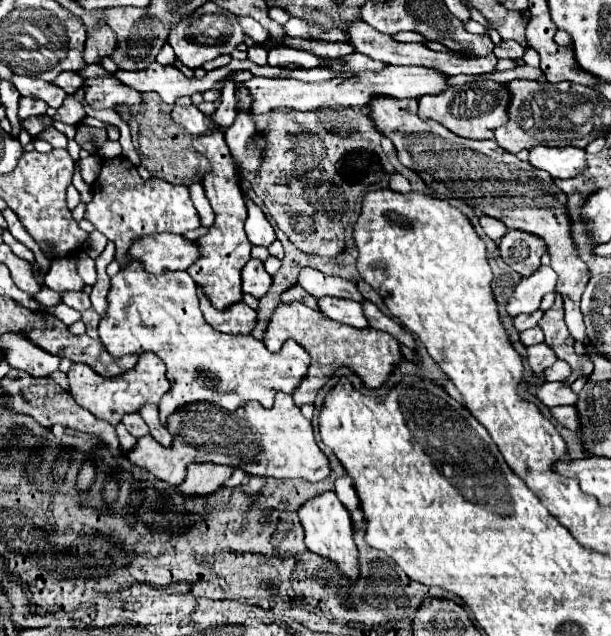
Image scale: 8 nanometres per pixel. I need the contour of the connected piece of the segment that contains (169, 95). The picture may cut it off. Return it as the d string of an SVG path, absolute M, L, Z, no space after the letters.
M232 59L229 64L223 67L207 71L204 78L186 78L178 68L174 68L174 66L162 66L162 64L158 64L158 62L148 64L148 66L146 66L144 70L140 70L140 72L124 72L124 70L120 70L120 72L116 72L116 74L108 74L108 72L104 72L104 76L116 76L120 82L124 82L126 86L136 88L138 92L158 92L158 94L160 94L160 98L162 98L166 104L174 104L174 102L176 102L176 98L180 98L180 96L192 96L192 94L196 94L196 92L206 92L206 90L210 90L210 88L212 88L212 86L214 86L214 84L222 77L228 75L232 71L240 70L249 70L255 76L267 78L298 78L298 80L304 80L304 82L322 82L322 80L326 80L326 78L334 78L334 76L354 76L354 72L332 70L332 68L292 70L292 72L288 72L287 69L272 67L268 64L260 66L248 59Z

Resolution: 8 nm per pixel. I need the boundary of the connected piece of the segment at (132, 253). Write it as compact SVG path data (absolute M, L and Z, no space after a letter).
M152 234L136 240L126 256L140 262L146 272L162 274L164 270L186 270L198 256L198 250L180 234Z

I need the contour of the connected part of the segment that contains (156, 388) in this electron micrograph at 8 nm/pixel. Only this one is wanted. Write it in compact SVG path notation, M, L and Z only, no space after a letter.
M142 354L138 358L138 364L120 374L118 378L102 378L98 374L94 374L94 370L90 370L88 366L80 366L80 364L72 364L70 372L68 372L68 384L70 384L70 396L74 398L74 402L92 412L96 418L110 422L112 426L122 422L124 414L132 414L138 412L144 404L158 404L160 398L168 392L170 382L164 376L166 366L162 366L162 360L154 354Z

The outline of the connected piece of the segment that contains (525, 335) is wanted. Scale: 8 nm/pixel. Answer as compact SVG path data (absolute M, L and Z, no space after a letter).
M536 326L536 328L532 328L532 330L522 332L522 334L520 334L520 342L522 342L524 346L540 344L540 342L544 342L544 334L542 334L542 330Z

